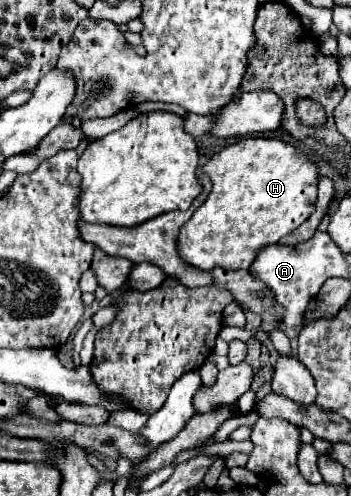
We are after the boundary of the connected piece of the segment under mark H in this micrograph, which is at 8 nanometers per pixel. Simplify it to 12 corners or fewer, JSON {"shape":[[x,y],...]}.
{"shape":[[279,138],[217,152],[181,226],[201,270],[249,268],[315,212],[317,164]]}

